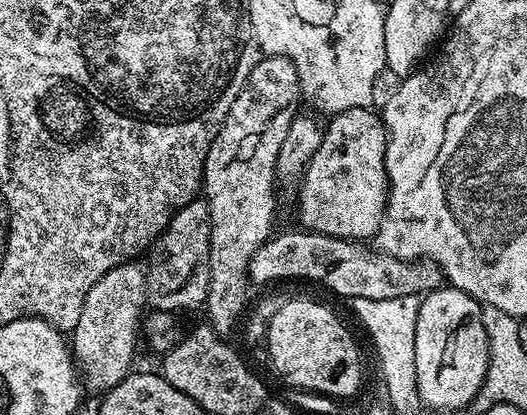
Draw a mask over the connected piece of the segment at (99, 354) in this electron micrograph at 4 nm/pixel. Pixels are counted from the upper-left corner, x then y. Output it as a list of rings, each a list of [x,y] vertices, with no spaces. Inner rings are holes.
[[[126,262],[115,266],[115,270],[107,270],[107,274],[87,290],[79,322],[71,330],[71,351],[86,393],[110,392],[134,371],[133,355],[137,352],[139,325],[143,319],[141,307],[144,309],[146,304],[146,269],[140,268],[137,262]]]

